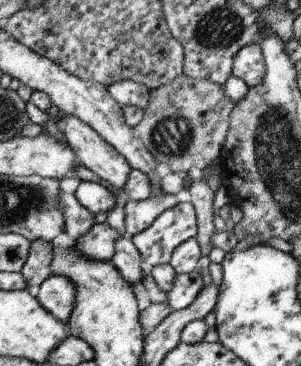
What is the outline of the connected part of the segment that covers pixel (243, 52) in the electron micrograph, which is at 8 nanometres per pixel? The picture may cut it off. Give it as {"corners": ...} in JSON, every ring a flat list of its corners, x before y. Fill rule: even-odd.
{"corners":[[256,43,243,47,235,55,232,73,253,88,262,83,266,68,265,57,259,43]]}

